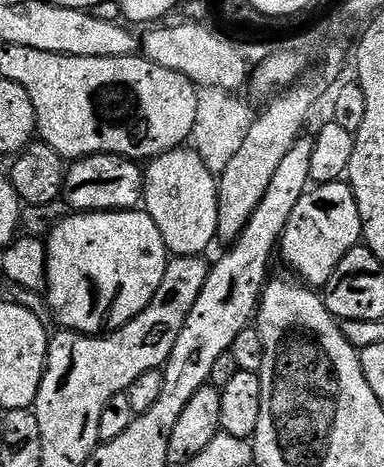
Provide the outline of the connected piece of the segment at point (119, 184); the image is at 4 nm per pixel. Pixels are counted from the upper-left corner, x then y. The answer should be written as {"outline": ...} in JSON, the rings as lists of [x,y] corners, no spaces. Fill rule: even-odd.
{"outline":[[[92,154],[89,158],[77,158],[64,175],[63,201],[68,201],[76,212],[115,212],[139,207],[144,196],[144,170],[136,166],[139,165],[133,159],[117,154]]]}

